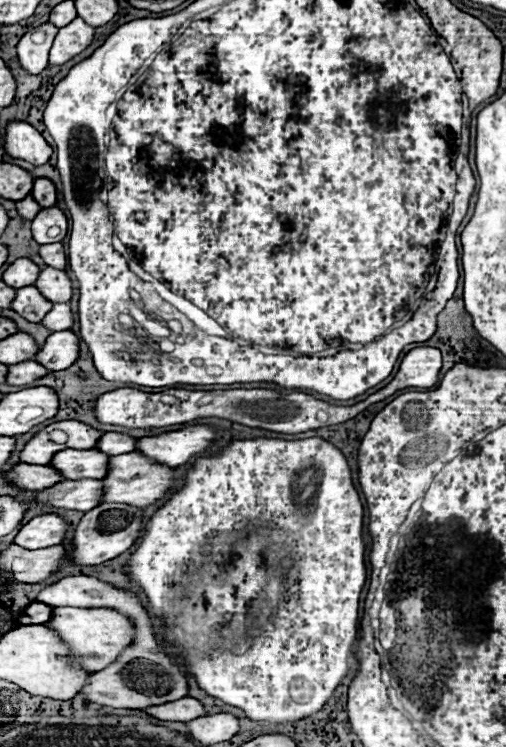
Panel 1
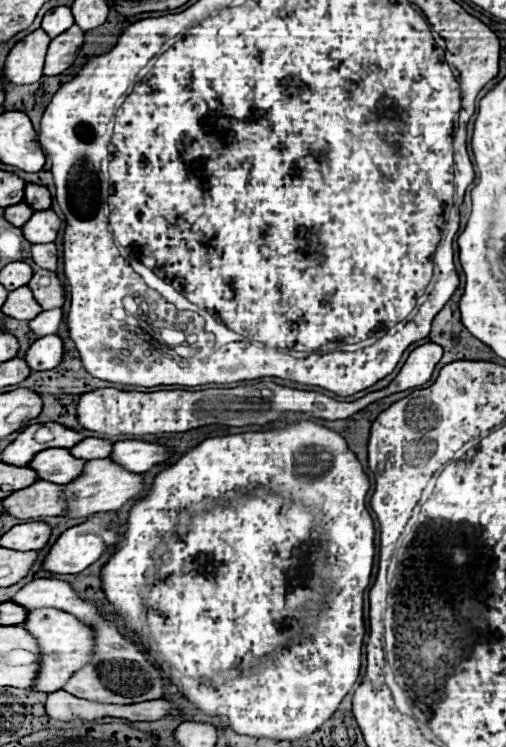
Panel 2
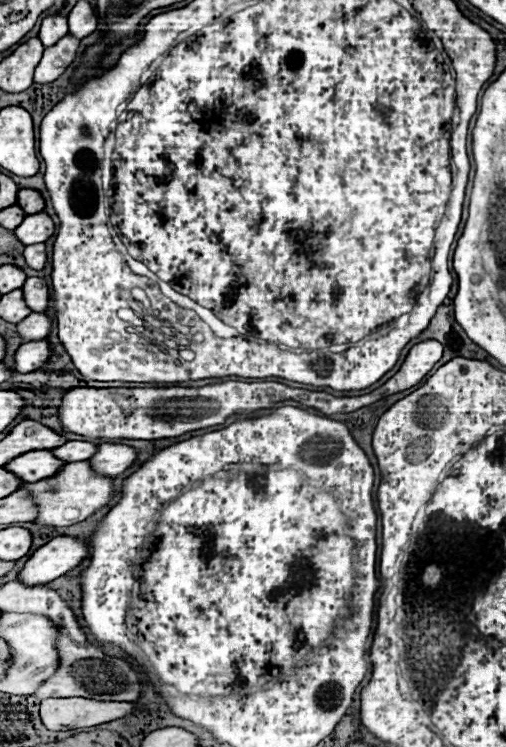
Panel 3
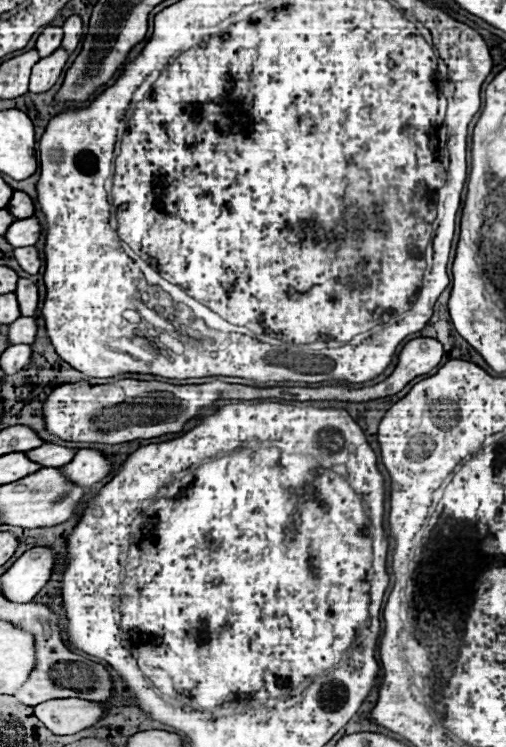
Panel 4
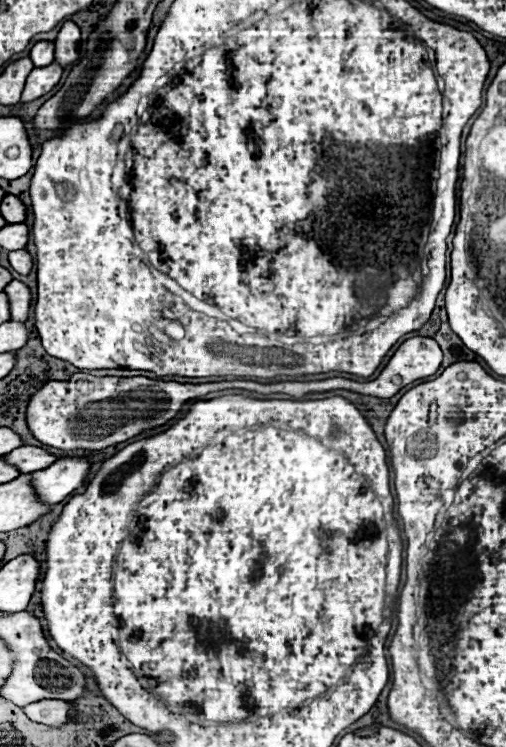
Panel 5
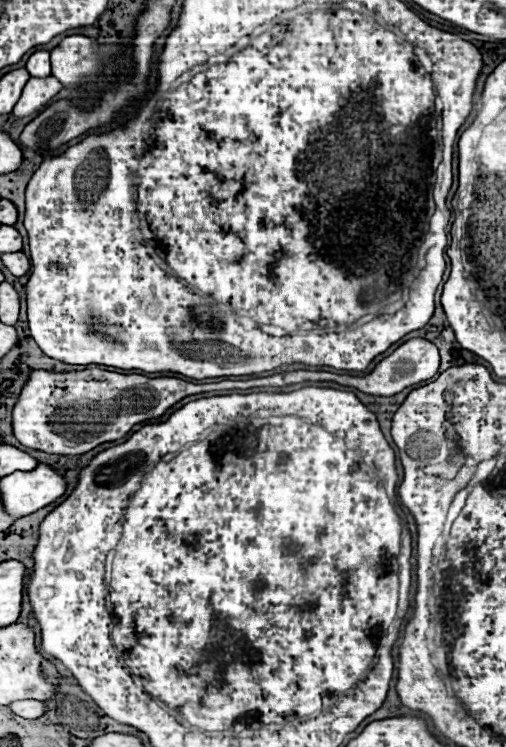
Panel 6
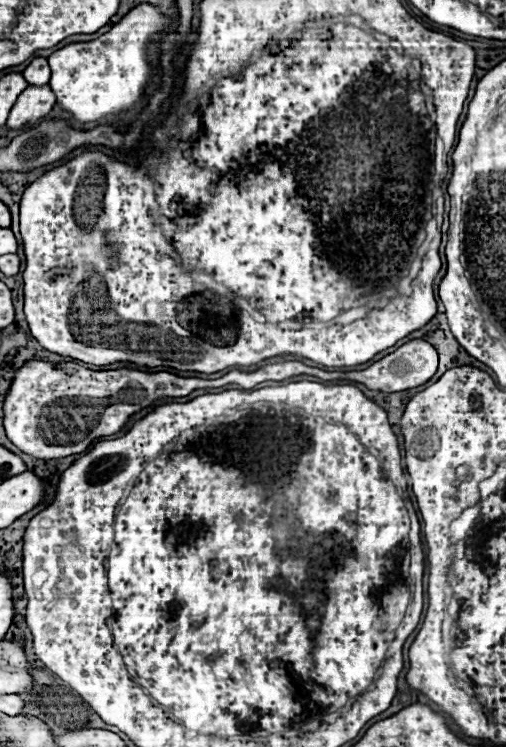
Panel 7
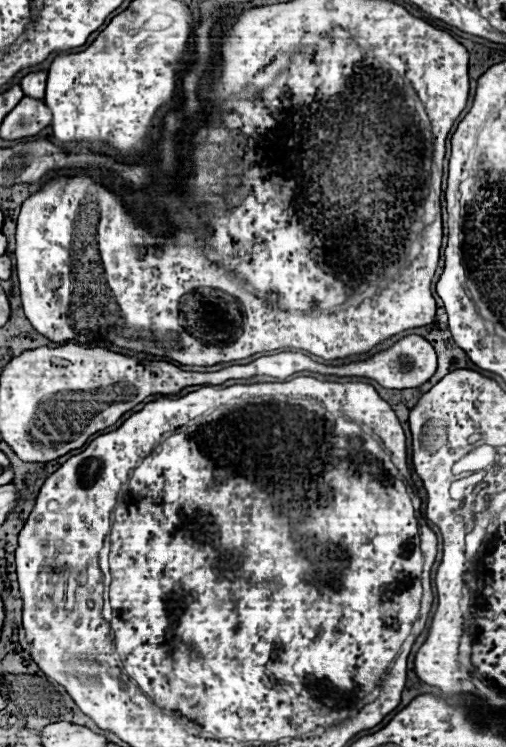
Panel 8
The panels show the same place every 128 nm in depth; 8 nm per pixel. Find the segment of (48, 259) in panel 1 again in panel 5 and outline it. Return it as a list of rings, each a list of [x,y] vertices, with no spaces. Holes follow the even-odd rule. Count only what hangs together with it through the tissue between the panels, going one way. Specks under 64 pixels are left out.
[[[14,250],[10,252],[10,264],[12,268],[18,272],[18,274],[30,274],[34,262],[32,262],[32,256],[28,250]]]

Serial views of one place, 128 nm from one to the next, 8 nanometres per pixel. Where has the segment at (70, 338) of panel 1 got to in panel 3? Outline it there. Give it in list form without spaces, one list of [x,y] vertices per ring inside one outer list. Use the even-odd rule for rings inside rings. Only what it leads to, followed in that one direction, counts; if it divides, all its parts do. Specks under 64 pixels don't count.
[[[46,338],[38,340],[38,342],[22,344],[16,352],[16,372],[28,374],[28,372],[42,368],[48,362],[50,354],[52,354],[52,350],[50,350],[50,342]]]

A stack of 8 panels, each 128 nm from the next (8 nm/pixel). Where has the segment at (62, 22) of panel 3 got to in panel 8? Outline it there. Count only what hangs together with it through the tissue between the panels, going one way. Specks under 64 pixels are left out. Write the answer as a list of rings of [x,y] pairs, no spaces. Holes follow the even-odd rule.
[[[38,70],[38,72],[30,72],[22,78],[20,86],[24,90],[26,96],[32,98],[44,98],[44,90],[46,90],[46,70]]]

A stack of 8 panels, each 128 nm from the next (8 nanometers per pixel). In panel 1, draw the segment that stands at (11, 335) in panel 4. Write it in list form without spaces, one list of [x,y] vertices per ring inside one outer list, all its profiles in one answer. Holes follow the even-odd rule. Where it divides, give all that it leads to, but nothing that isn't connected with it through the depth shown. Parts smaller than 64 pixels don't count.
[[[68,302],[64,304],[54,304],[54,308],[50,310],[50,314],[46,314],[46,318],[42,320],[42,324],[46,328],[50,328],[52,332],[58,332],[58,330],[68,330],[74,326],[74,314],[72,314],[72,308]]]

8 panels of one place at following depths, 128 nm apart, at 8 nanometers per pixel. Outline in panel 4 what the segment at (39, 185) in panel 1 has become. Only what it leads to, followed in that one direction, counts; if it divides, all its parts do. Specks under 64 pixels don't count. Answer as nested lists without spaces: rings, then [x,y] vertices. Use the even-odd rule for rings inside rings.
[[[20,190],[14,192],[14,196],[12,196],[12,200],[8,202],[6,208],[8,208],[8,210],[14,214],[14,218],[18,218],[18,220],[34,216],[34,202],[30,200],[28,194],[22,194]]]

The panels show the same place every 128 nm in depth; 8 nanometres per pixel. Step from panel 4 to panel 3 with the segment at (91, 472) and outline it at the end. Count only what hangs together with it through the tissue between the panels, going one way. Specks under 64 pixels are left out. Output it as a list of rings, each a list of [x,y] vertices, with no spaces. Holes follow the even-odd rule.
[[[100,444],[90,464],[98,474],[104,476],[118,476],[126,472],[136,462],[136,450],[124,444]]]

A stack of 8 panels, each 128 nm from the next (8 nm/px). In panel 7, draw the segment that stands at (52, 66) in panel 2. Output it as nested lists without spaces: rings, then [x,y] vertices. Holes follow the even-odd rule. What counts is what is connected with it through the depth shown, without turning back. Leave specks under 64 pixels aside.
[[[28,86],[14,104],[6,126],[8,128],[32,128],[36,122],[40,122],[44,116],[50,114],[52,106],[56,104],[56,98],[50,90],[50,86]]]

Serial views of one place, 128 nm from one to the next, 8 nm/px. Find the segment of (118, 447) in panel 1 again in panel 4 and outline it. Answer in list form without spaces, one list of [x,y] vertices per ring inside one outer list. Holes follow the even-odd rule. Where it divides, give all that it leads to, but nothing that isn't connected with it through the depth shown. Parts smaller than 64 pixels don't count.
[[[42,444],[38,450],[28,450],[26,456],[30,460],[38,462],[40,466],[64,466],[66,462],[70,462],[74,458],[74,452],[78,452],[78,450],[58,446],[58,444]]]

